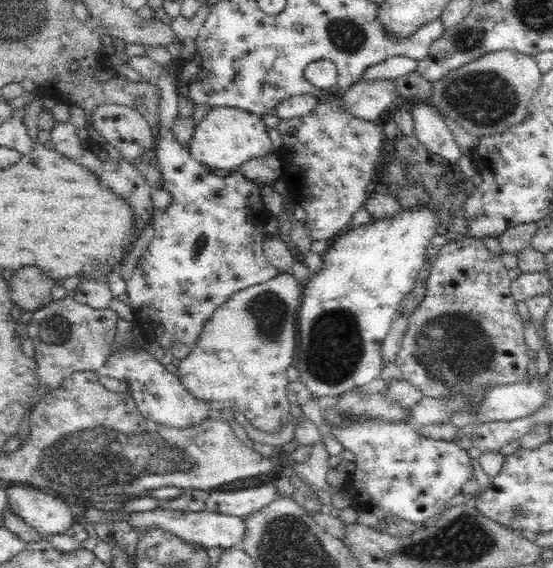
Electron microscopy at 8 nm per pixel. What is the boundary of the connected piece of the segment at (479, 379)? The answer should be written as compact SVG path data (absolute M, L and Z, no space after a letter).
M465 238L463 241L449 241L445 244L445 247L441 247L437 257L431 263L429 277L426 280L426 291L419 306L413 310L408 316L409 324L406 328L406 332L401 344L399 353L397 354L394 362L401 369L403 379L409 381L415 388L421 391L422 396L429 396L431 398L449 398L449 396L455 396L462 392L463 394L472 394L474 396L473 402L476 403L479 400L483 400L485 392L493 386L499 386L499 384L507 384L509 382L521 382L527 374L527 362L530 357L528 356L527 344L524 340L524 328L523 321L519 311L517 311L517 305L515 305L515 297L510 292L510 277L507 276L505 270L490 270L489 265L491 262L499 262L500 260L490 252L482 240L477 238Z

